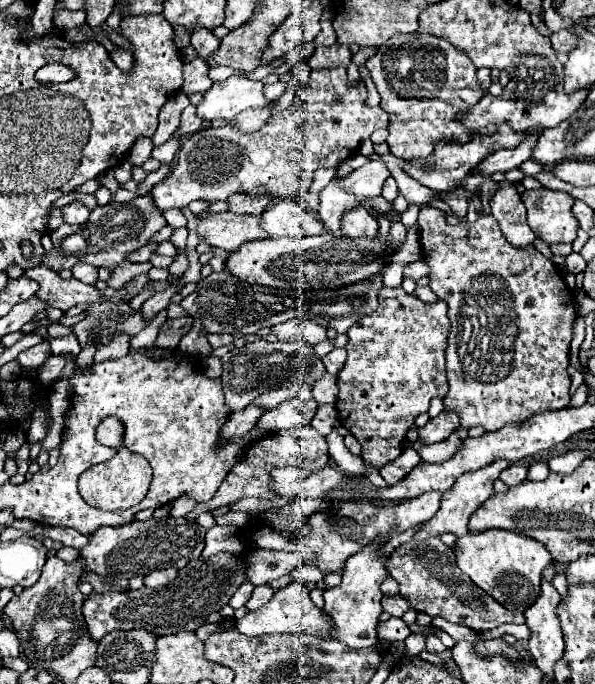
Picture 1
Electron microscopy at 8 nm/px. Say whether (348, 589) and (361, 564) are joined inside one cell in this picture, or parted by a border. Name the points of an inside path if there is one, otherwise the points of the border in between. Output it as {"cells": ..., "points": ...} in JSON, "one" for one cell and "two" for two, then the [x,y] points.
{"cells":"one","points":[[349,589]]}

